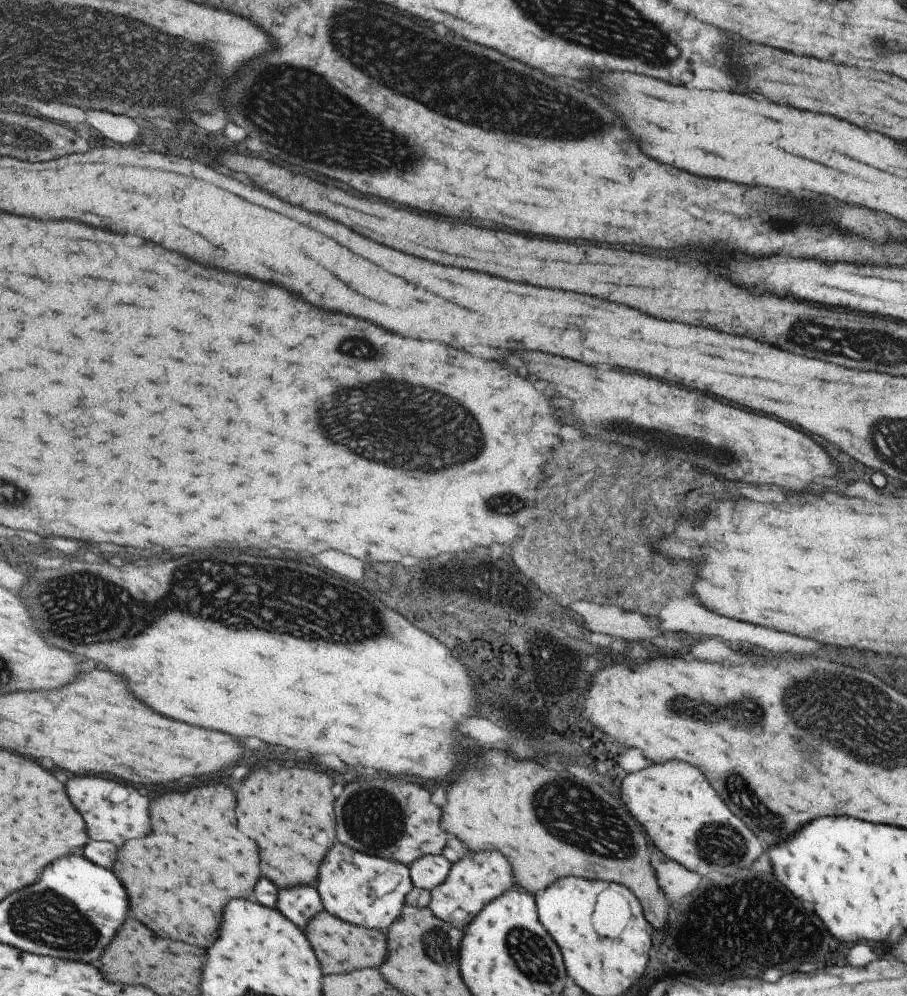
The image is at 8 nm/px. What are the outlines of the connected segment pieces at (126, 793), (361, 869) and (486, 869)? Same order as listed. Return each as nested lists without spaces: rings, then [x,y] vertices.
[[[75,776],[65,782],[65,788],[67,788],[67,796],[71,798],[71,804],[79,810],[87,826],[89,838],[105,840],[119,846],[129,838],[131,840],[143,838],[145,834],[151,832],[149,816],[147,816],[149,800],[147,796],[141,796],[133,786],[99,778],[99,776],[81,776],[81,778]]]
[[[335,842],[319,866],[319,886],[315,882],[322,908],[331,916],[355,926],[385,932],[399,916],[405,903],[405,894],[411,890],[408,865],[353,852]]]
[[[473,852],[451,863],[445,880],[430,890],[427,908],[435,918],[463,931],[473,916],[486,904],[507,892],[513,884],[513,872],[507,858],[499,852]]]

